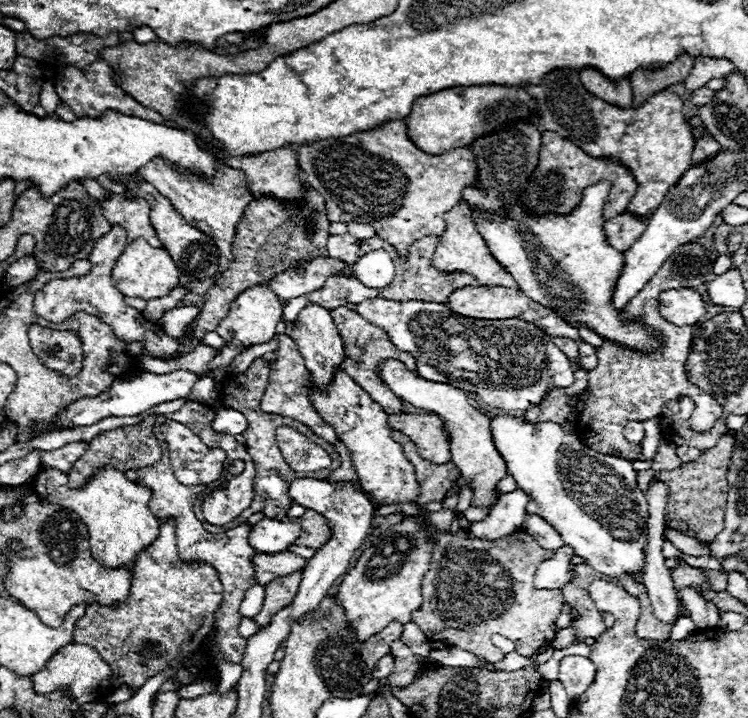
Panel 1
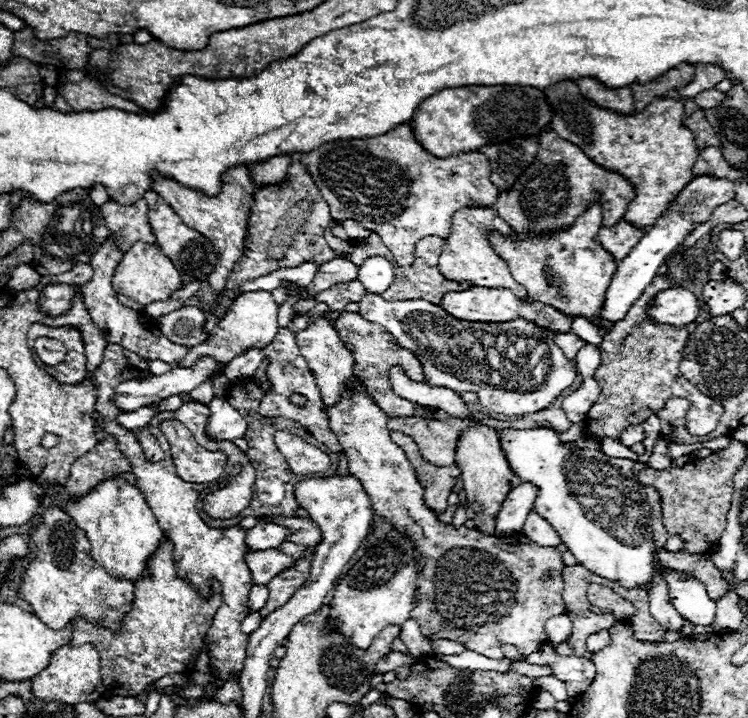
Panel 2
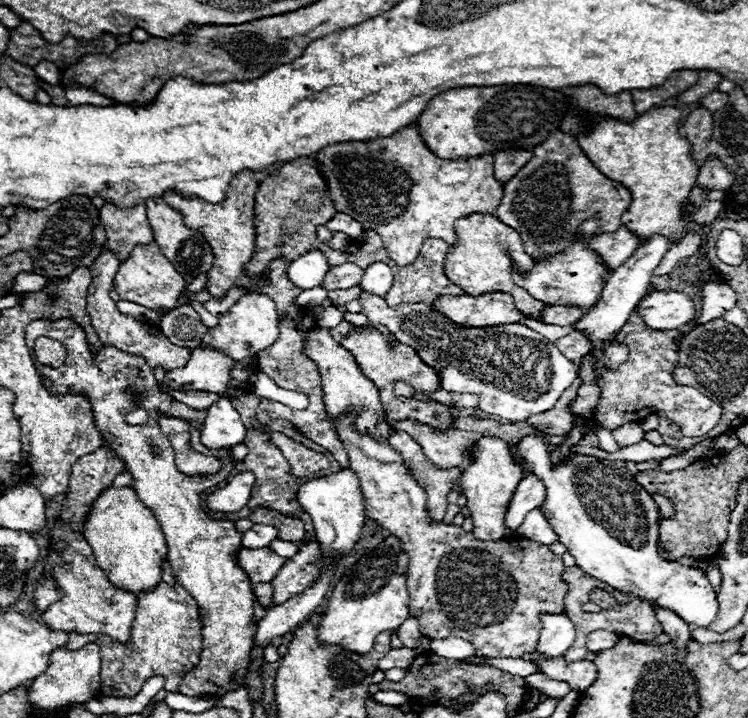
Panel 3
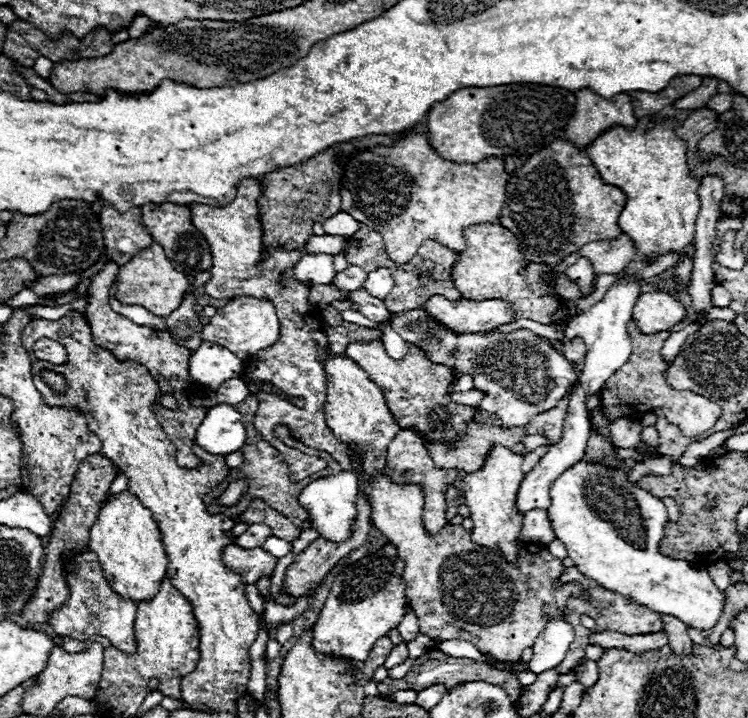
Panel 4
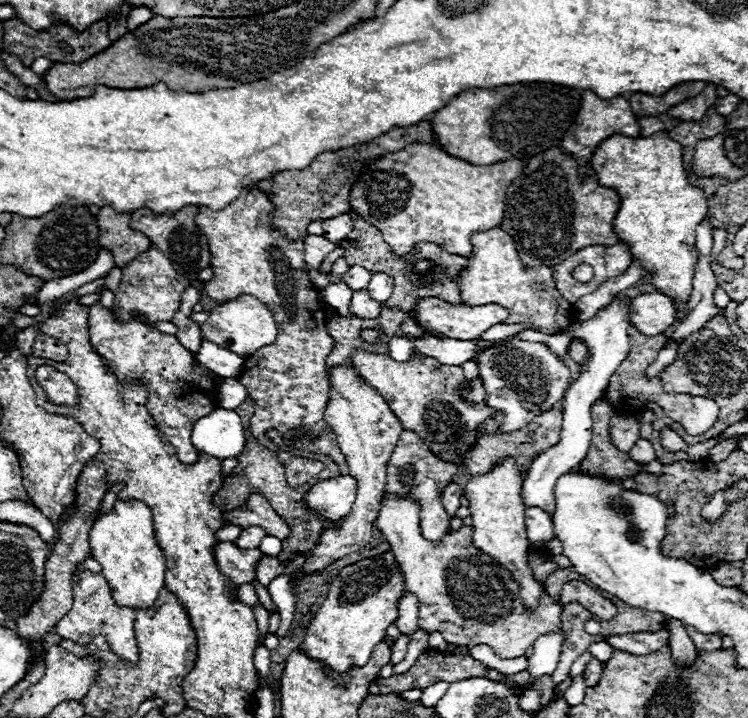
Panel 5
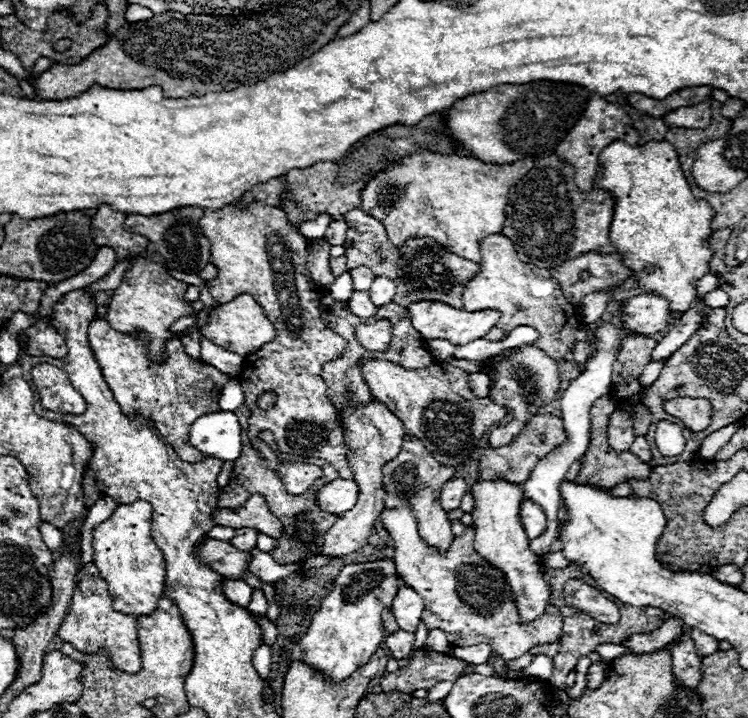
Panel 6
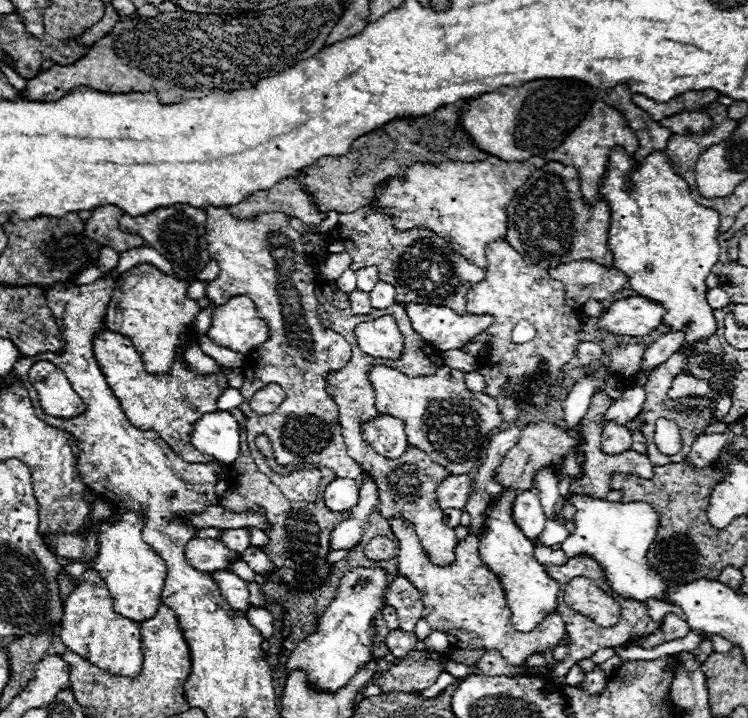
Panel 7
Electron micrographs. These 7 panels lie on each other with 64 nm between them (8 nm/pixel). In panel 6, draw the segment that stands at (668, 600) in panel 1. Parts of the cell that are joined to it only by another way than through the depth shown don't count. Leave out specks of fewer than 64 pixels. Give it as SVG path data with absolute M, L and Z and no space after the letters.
M688 634L678 636L676 642L678 642L678 646L672 648L676 684L684 686L686 690L696 690L702 680L702 672L700 672L700 658L696 656L694 642L690 640Z

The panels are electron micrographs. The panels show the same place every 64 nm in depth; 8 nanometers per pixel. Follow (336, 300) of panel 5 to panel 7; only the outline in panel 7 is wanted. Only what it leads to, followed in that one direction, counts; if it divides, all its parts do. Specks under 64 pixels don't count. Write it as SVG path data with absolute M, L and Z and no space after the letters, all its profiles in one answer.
M346 270L346 272L336 280L336 284L340 286L340 290L352 292L352 290L356 288L356 272L354 272L354 270Z

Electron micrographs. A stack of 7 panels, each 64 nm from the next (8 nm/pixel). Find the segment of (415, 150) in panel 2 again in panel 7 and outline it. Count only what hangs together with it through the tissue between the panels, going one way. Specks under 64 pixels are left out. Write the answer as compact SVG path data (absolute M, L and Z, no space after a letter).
M534 156L526 162L506 162L490 158L486 162L444 162L440 166L412 164L406 170L406 180L390 180L388 188L374 196L372 204L384 208L394 216L398 230L404 228L428 228L448 240L452 250L472 260L480 268L488 268L486 246L492 240L504 240L508 222L506 206L514 198L516 190L532 176L536 168L544 168L544 158Z

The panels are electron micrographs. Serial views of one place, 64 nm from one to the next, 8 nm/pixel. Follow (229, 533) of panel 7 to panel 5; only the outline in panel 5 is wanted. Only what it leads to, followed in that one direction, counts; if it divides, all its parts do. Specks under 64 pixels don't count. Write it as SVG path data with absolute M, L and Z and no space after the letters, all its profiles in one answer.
M248 526L240 532L240 536L236 538L236 546L242 550L250 550L250 548L258 548L260 540L266 536L266 532L260 526Z

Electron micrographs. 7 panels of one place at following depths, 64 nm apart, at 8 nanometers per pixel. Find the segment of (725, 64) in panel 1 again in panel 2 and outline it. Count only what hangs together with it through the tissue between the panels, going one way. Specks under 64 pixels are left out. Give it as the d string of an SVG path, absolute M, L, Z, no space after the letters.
M698 64L696 72L694 72L692 84L688 84L686 88L682 88L680 96L688 98L688 100L694 100L694 96L698 96L700 92L704 92L708 88L714 88L724 78L726 78L724 68L712 66L712 64Z

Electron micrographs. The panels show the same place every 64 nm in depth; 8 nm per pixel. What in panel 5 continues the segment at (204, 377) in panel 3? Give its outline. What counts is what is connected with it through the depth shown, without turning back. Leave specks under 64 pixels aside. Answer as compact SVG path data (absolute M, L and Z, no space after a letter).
M202 340L202 346L196 354L196 360L210 368L220 378L238 378L242 372L242 358L234 352L228 352L226 348L220 348L214 342Z

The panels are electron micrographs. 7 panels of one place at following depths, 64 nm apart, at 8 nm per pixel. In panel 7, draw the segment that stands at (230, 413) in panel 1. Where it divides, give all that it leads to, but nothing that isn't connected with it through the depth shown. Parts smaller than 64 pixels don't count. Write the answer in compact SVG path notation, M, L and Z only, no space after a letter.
M216 410L216 412L204 414L194 426L192 444L194 444L196 450L214 456L220 464L232 464L240 454L240 426L238 426L238 422L234 420L234 416L230 412Z

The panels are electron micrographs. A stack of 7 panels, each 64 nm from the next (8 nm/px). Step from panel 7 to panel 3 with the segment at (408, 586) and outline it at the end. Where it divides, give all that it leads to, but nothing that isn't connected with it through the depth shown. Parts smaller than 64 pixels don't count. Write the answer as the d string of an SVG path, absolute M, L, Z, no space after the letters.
M408 616L408 620L404 620L404 624L400 624L400 628L396 630L396 634L398 634L398 638L402 640L402 644L406 648L414 648L416 642L418 642L418 638L422 636L420 630L418 630L418 620L414 616Z

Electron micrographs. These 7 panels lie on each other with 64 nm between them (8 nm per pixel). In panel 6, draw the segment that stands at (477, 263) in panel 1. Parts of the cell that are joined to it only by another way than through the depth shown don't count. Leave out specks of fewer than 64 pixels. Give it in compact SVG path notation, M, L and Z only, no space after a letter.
M492 234L482 242L482 264L480 274L472 278L464 286L464 308L470 312L478 312L480 308L496 308L500 316L500 324L496 328L504 330L504 338L510 334L512 328L520 324L528 324L540 332L540 338L534 340L536 348L548 352L552 360L562 362L566 354L570 354L572 344L576 344L576 334L582 326L582 322L576 316L576 310L562 294L560 284L550 276L546 268L524 264L514 244L504 234Z

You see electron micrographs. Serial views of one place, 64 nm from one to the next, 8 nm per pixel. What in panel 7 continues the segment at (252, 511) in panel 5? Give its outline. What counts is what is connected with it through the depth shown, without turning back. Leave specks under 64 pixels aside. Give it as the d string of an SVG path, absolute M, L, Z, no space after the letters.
M208 506L202 514L188 516L188 524L194 528L218 528L218 530L232 530L232 528L244 528L254 526L264 530L266 518L264 514L234 514L224 510L222 506Z

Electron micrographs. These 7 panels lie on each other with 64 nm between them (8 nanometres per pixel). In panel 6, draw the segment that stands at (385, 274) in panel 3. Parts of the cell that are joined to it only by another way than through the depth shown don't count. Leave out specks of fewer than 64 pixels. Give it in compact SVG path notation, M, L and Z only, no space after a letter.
M378 276L376 282L374 282L372 288L370 288L370 300L372 300L372 304L376 304L378 308L390 304L392 298L394 298L394 294L396 294L394 282L388 280L388 278L384 278L384 276Z

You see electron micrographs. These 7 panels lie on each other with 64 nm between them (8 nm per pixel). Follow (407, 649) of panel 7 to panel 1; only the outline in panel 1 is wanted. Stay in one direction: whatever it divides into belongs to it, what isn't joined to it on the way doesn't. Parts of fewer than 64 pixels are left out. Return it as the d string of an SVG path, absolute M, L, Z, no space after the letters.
M388 654L388 656L380 658L380 662L376 664L376 668L374 668L372 676L374 676L374 678L386 678L386 676L390 676L392 668L394 668L394 656L392 656L392 654Z

